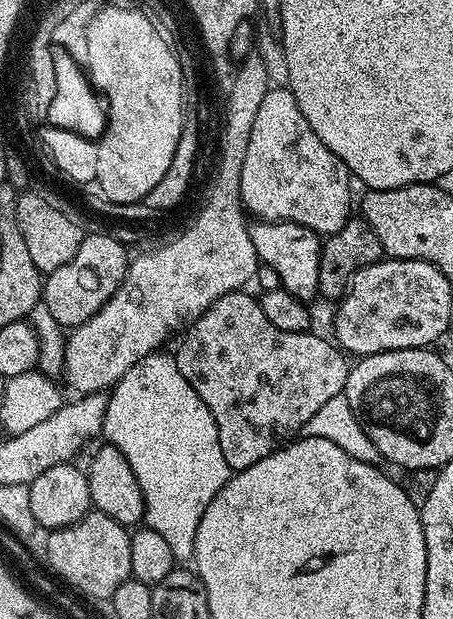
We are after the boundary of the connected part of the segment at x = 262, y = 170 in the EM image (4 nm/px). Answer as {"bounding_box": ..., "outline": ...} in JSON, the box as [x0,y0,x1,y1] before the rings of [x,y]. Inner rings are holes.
{"bounding_box":[240,86,353,236],"outline":[[[285,86],[270,87],[259,104],[254,127],[251,128],[251,141],[240,172],[240,194],[246,211],[262,221],[295,222],[322,236],[328,236],[343,228],[343,224],[352,215],[351,184],[353,182],[348,168],[315,136],[307,118],[299,110],[294,94]]]}

